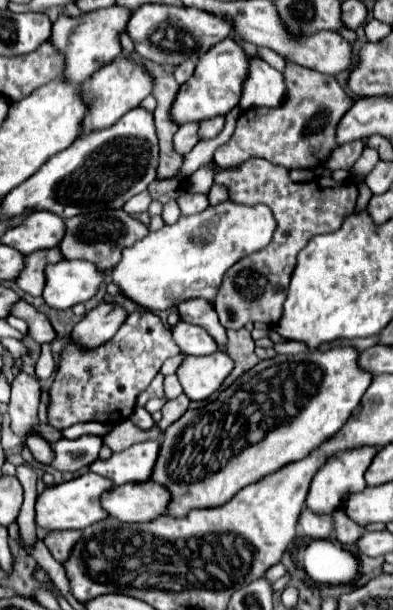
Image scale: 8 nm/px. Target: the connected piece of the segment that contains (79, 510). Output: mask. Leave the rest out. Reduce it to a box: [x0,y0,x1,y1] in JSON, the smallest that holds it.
[36,472,114,532]

